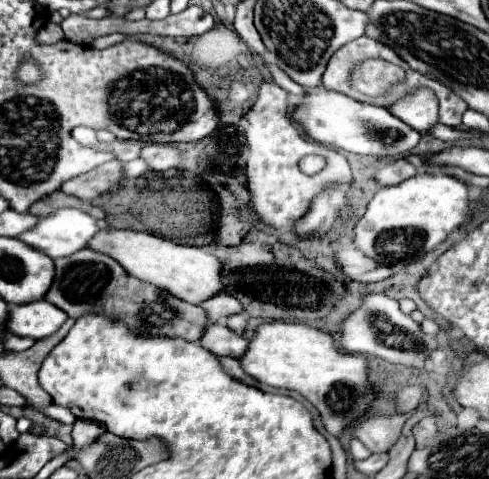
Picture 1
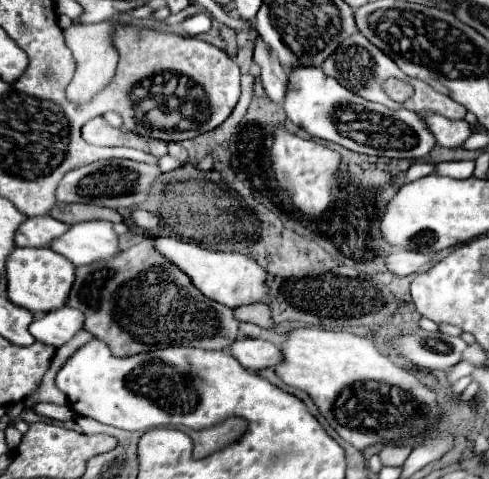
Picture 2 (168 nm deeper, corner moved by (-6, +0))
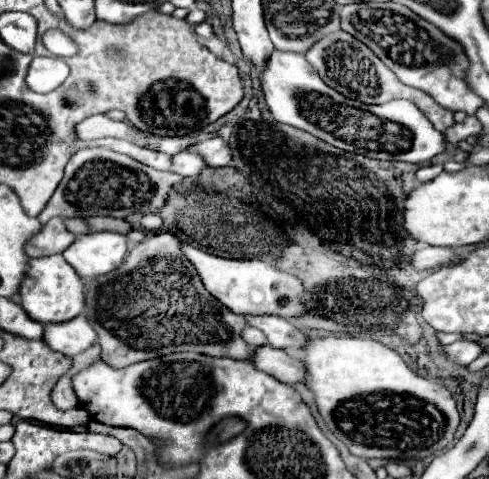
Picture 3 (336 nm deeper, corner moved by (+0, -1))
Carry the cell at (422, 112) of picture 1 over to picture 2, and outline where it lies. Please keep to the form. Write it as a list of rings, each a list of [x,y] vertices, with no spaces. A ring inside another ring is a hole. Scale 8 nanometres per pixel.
[[[425,113],[425,121],[441,147],[457,149],[473,133],[473,127],[467,121],[451,121],[437,113]]]

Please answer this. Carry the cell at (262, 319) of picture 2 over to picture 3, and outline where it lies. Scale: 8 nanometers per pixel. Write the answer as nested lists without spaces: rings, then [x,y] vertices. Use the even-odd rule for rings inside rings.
[[[245,316],[245,322],[249,326],[259,328],[265,336],[267,342],[273,348],[301,348],[305,344],[307,334],[303,334],[299,328],[295,328],[289,320],[281,318],[281,316]]]

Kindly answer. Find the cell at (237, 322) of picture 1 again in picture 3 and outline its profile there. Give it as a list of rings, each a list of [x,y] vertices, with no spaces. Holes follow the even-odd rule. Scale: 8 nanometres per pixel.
[[[245,328],[245,330],[241,332],[241,336],[243,336],[243,340],[245,340],[249,346],[253,346],[253,348],[263,346],[263,344],[267,342],[267,338],[265,338],[257,328]]]

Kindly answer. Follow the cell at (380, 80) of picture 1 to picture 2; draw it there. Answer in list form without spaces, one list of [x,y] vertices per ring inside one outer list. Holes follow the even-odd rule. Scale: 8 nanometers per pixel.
[[[387,81],[385,83],[385,91],[387,91],[387,95],[391,97],[391,99],[395,99],[395,101],[405,101],[405,99],[409,99],[411,97],[411,85],[407,85],[407,83],[401,83],[401,81]]]

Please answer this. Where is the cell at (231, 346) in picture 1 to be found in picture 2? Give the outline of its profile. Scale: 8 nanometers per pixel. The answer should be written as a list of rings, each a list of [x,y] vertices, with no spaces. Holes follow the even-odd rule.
[[[241,337],[231,345],[231,355],[245,367],[251,371],[261,371],[261,369],[269,369],[275,367],[279,363],[283,363],[283,355],[281,349],[265,339],[249,339],[249,337]]]

